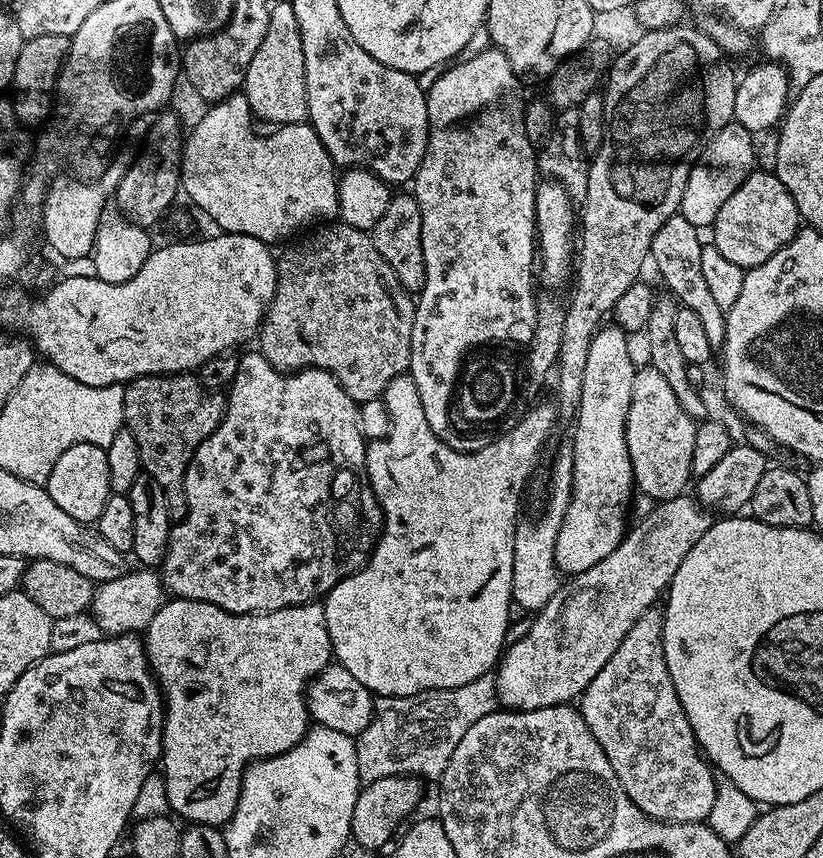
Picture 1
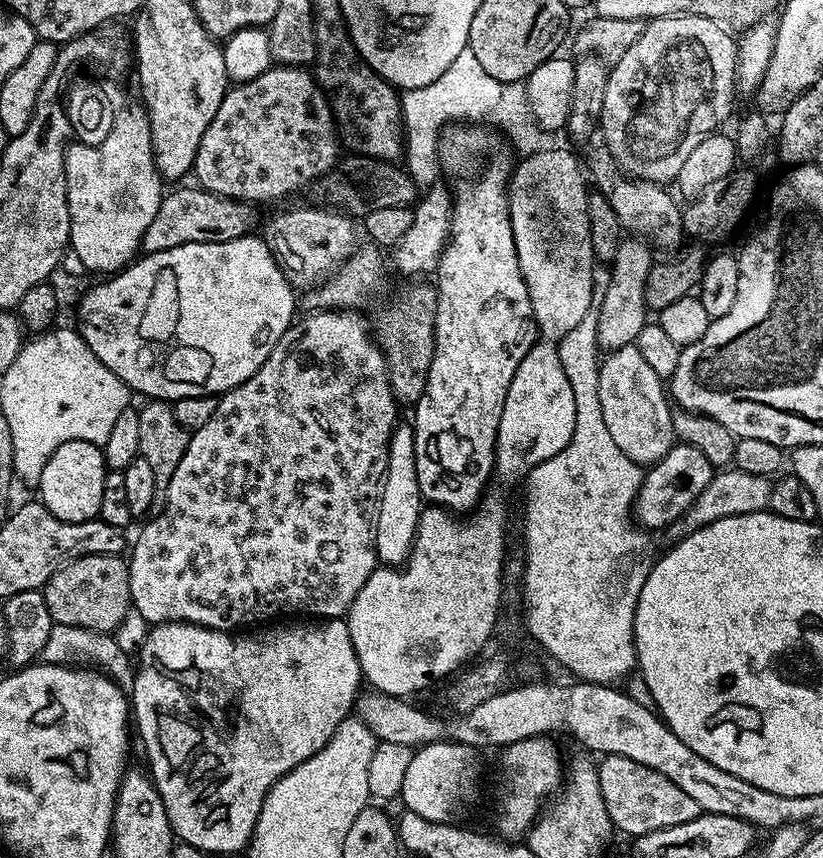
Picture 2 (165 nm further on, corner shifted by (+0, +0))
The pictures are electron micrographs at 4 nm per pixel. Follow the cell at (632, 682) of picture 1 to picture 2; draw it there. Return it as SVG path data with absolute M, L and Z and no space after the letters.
M604 756L599 761L596 773L602 802L606 802L612 827L617 833L625 832L628 838L650 834L666 826L682 826L682 822L690 822L702 814L698 802L682 794L682 790L678 790L670 778L638 762L630 762L630 758Z

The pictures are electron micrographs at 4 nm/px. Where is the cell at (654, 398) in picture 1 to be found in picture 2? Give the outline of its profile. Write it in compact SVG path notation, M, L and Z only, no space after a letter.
M635 344L622 346L601 359L598 398L602 398L606 430L610 430L610 438L614 438L618 450L622 450L626 458L641 466L651 466L660 463L660 459L672 449L673 409L666 395L665 381L654 374Z

